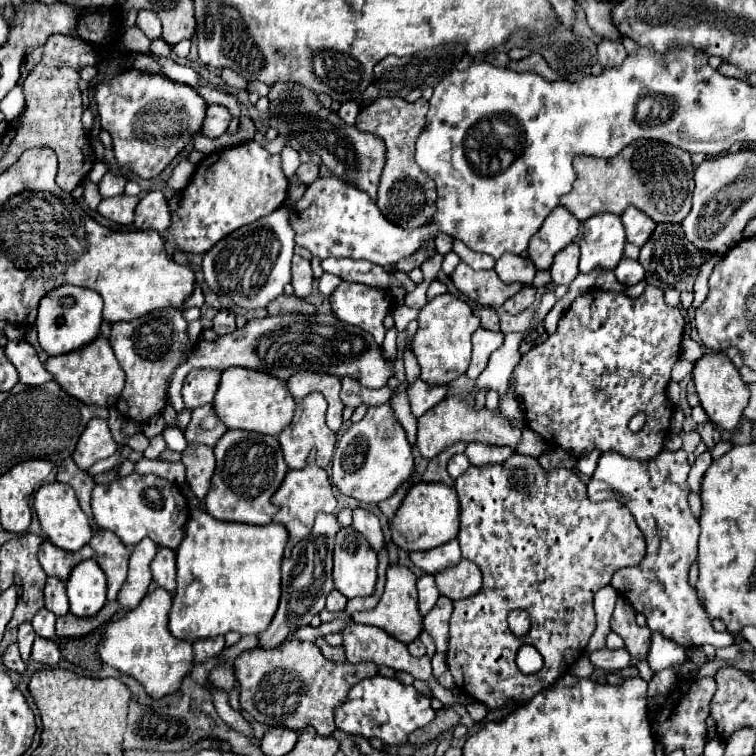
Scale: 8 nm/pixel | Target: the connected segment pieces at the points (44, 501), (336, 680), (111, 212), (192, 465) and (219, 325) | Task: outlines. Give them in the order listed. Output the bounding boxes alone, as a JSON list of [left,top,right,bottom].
[[33,483,93,551],[235,641,377,735],[97,195,139,225],[183,445,215,501],[213,309,235,335]]

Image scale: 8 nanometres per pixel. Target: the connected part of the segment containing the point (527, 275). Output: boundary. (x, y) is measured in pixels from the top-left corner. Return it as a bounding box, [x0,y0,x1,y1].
[495,253,537,283]

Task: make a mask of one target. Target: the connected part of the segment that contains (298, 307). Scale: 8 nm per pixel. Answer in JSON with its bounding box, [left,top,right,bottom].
[267,293,317,315]

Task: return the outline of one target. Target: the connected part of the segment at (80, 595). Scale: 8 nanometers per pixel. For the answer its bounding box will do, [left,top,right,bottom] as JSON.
[67,559,107,617]

